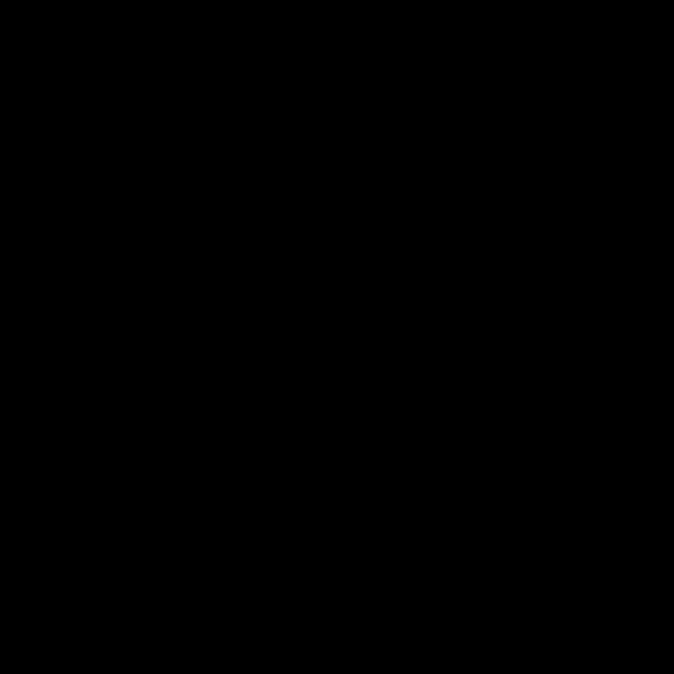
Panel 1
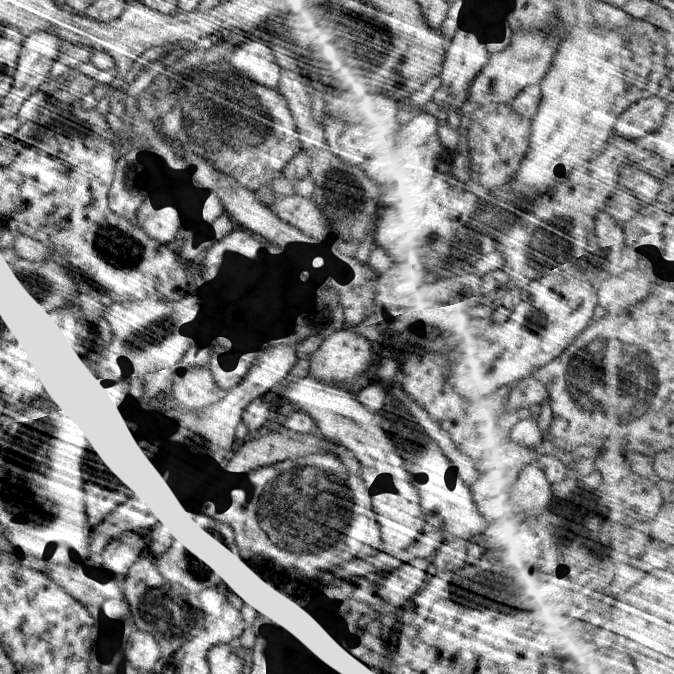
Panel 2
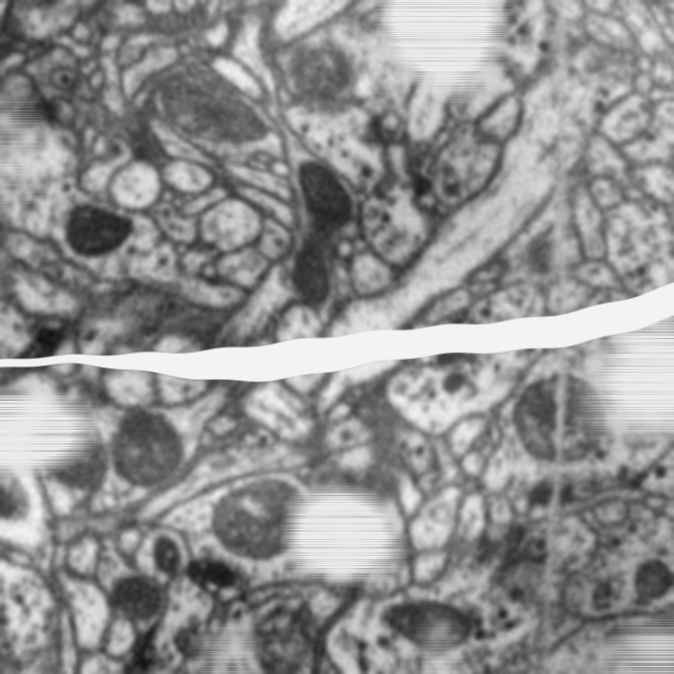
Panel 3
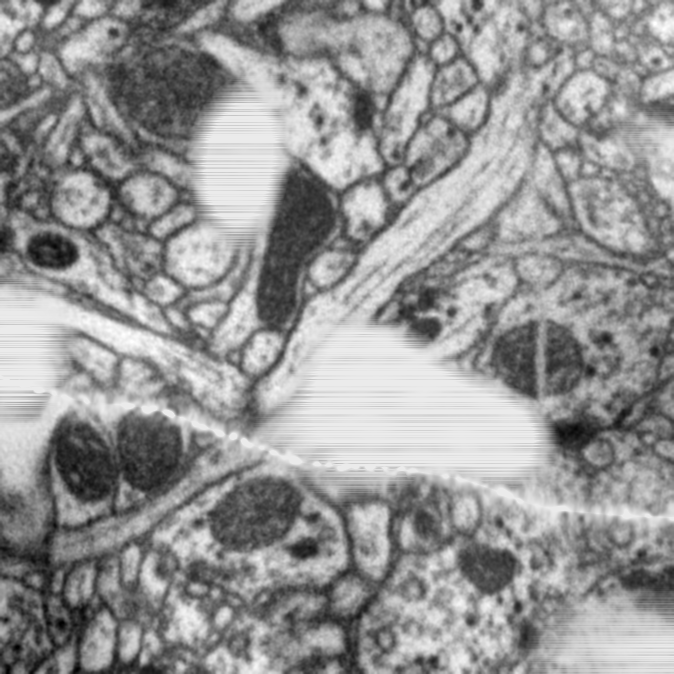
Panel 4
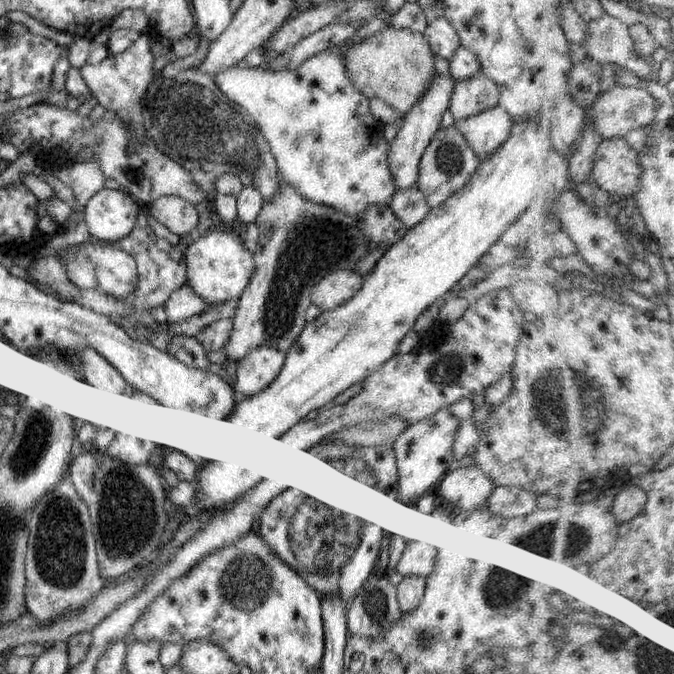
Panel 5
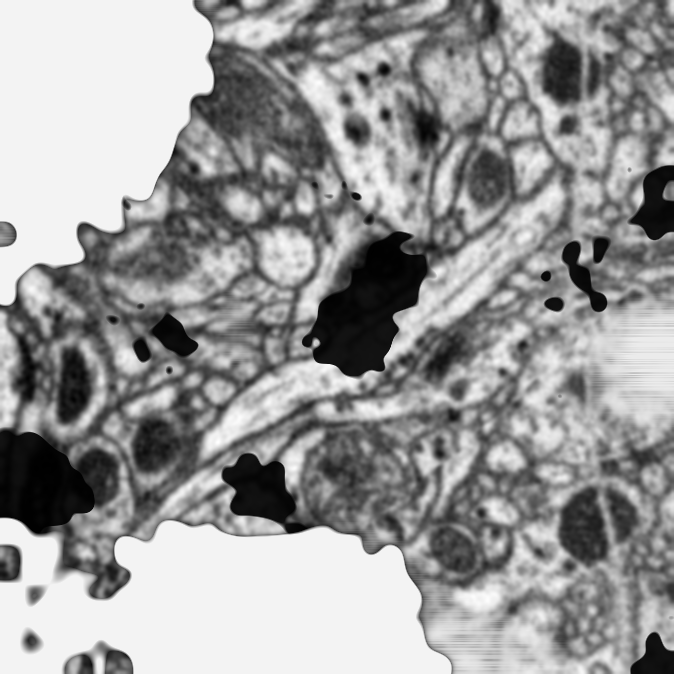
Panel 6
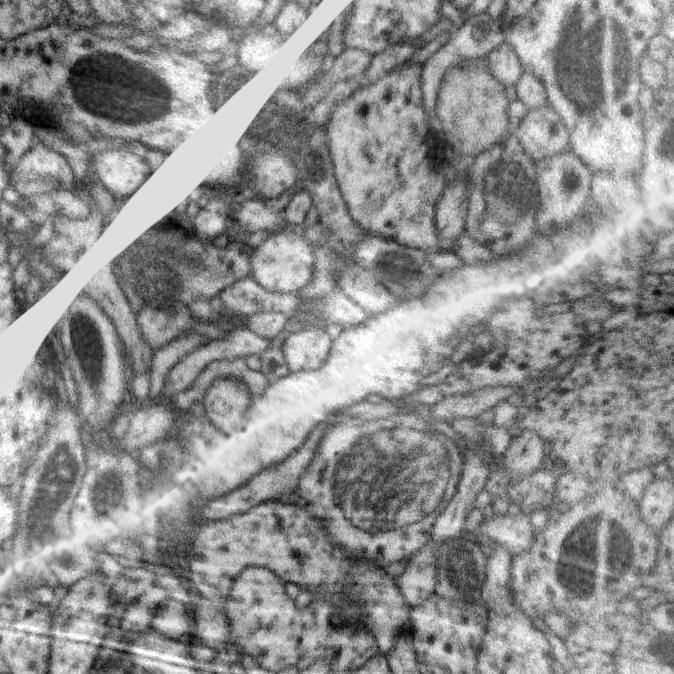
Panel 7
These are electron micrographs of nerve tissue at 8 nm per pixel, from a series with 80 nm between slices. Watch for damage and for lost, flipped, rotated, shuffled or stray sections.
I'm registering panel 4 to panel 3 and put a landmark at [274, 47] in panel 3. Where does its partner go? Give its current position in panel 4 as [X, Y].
[255, 8]

